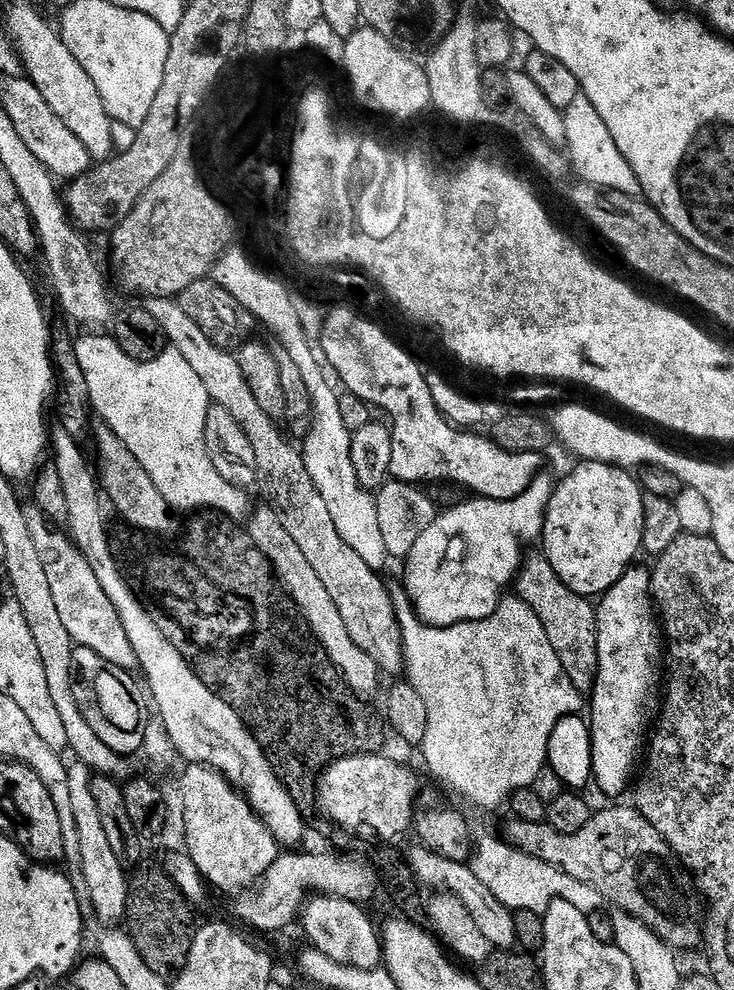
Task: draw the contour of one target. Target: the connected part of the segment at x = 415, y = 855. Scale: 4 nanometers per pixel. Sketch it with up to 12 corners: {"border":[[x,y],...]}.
{"border":[[423,846],[406,852],[428,890],[451,892],[493,949],[516,940],[513,909],[467,863]]}

